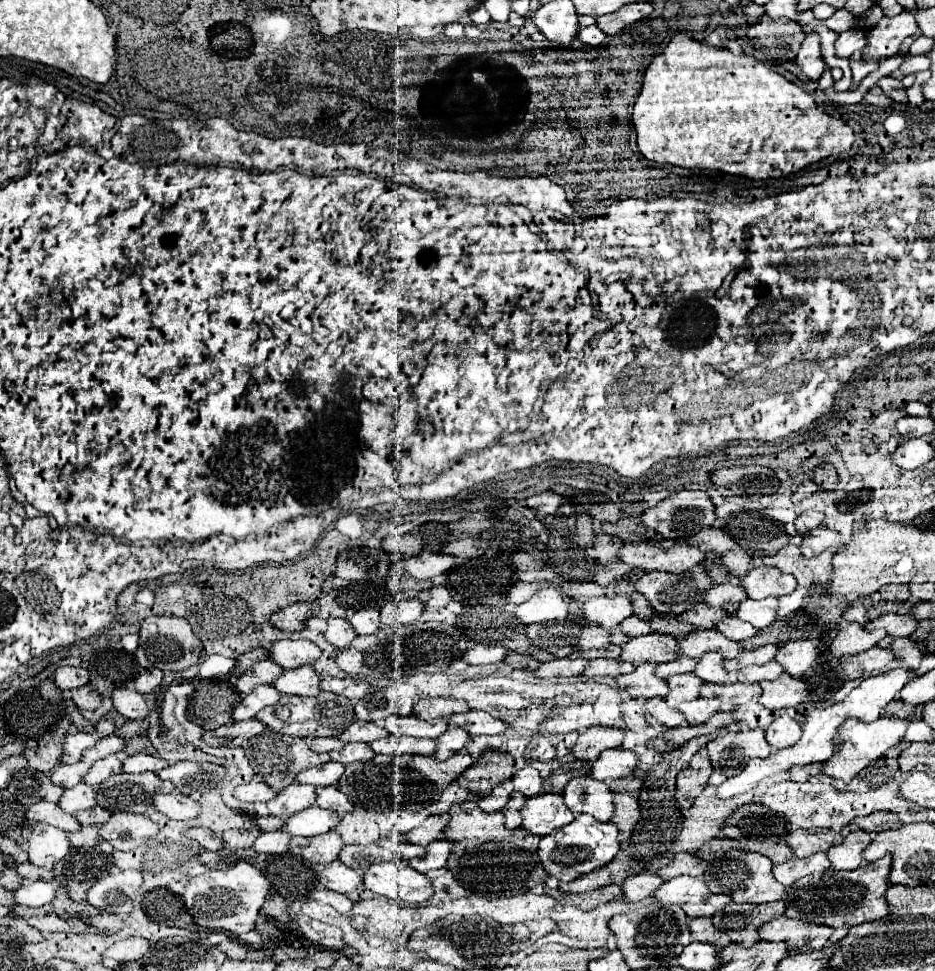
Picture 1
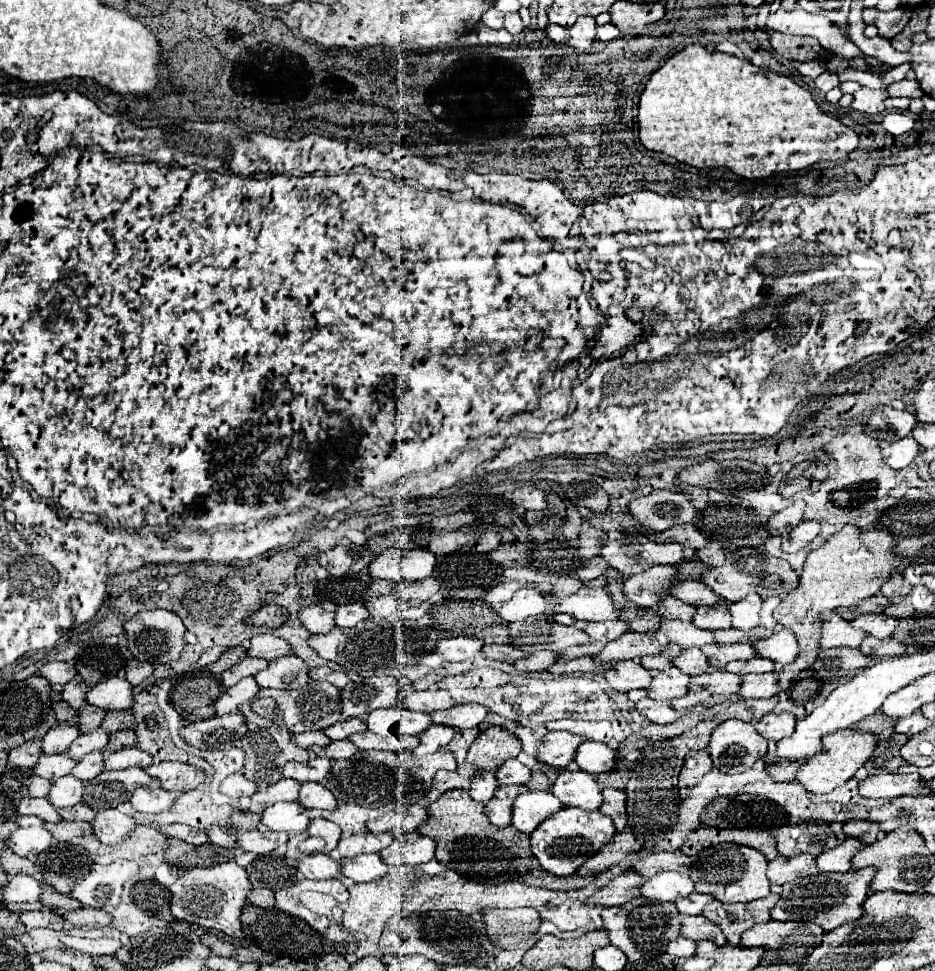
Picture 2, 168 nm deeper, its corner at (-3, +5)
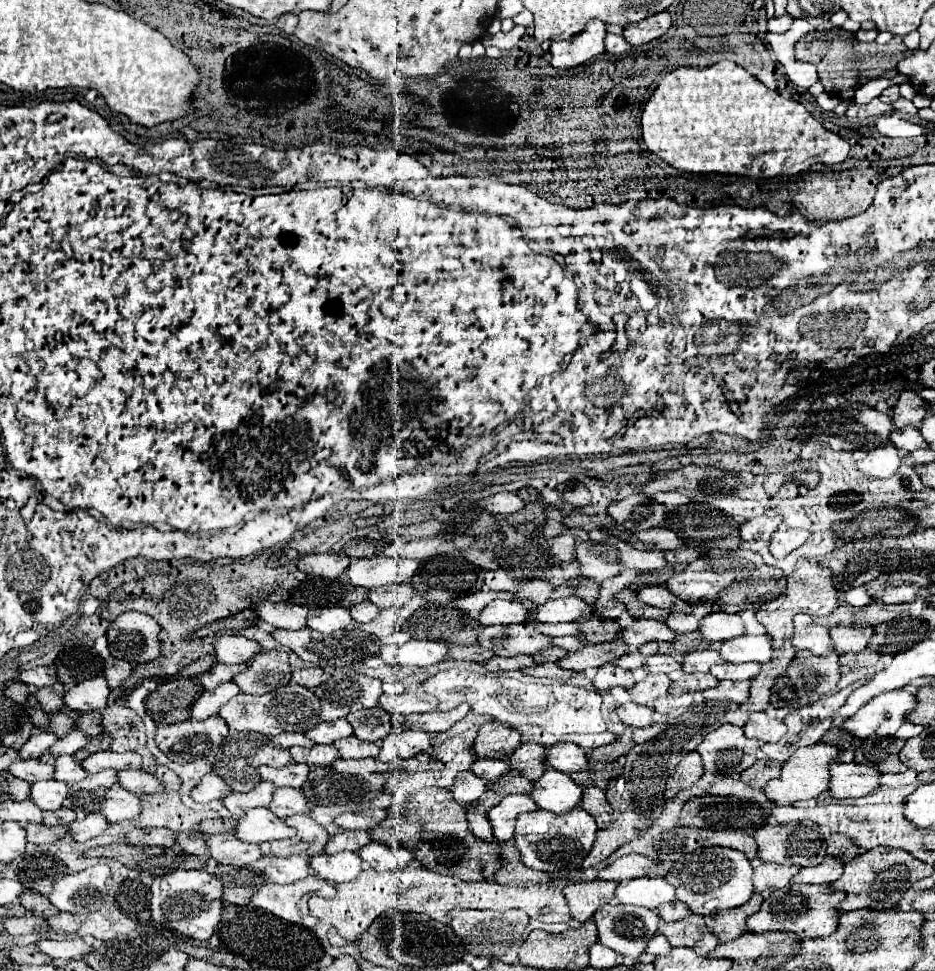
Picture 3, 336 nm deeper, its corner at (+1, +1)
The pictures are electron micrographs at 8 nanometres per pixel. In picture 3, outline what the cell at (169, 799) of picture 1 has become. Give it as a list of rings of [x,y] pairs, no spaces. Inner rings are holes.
[[[113,786],[105,794],[99,812],[107,818],[107,822],[123,822],[135,818],[141,812],[141,800],[135,794],[129,794],[129,790]]]

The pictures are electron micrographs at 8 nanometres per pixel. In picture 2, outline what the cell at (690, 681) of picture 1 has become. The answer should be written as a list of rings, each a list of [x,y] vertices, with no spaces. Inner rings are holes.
[[[675,666],[667,672],[659,672],[653,682],[647,688],[647,696],[661,700],[661,702],[671,702],[673,698],[681,698],[689,692],[689,678]]]

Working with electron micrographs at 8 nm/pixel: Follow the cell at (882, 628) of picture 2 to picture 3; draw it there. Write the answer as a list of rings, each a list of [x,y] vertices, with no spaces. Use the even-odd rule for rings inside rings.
[[[835,626],[829,628],[829,636],[833,638],[835,652],[861,652],[867,648],[869,638],[873,636],[873,628],[863,626]]]

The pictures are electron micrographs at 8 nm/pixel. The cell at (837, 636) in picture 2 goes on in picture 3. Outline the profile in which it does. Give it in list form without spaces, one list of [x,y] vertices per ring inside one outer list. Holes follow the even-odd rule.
[[[797,614],[793,618],[793,626],[795,626],[795,632],[791,636],[791,644],[797,650],[811,650],[817,656],[833,650],[827,628],[813,624],[809,614]]]

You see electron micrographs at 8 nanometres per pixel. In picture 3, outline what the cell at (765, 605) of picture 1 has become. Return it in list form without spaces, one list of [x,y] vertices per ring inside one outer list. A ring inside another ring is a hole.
[[[711,612],[701,620],[701,626],[699,626],[699,638],[705,644],[723,642],[741,634],[743,634],[743,622],[739,614]]]

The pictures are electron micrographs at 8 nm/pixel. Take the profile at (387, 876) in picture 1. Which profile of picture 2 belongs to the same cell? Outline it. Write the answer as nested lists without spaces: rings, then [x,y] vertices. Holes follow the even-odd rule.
[[[361,854],[341,860],[343,874],[355,882],[377,882],[387,876],[387,864],[379,854]]]

